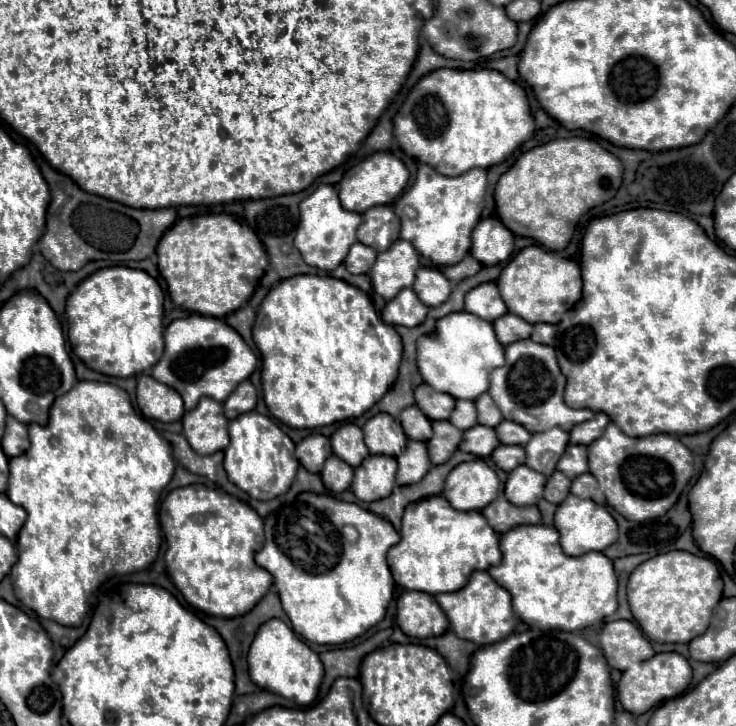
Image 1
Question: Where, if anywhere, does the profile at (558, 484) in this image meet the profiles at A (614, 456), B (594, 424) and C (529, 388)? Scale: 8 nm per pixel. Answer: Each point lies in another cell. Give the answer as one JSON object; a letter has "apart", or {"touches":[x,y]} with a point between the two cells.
{"A":"apart","B":"apart","C":"apart"}

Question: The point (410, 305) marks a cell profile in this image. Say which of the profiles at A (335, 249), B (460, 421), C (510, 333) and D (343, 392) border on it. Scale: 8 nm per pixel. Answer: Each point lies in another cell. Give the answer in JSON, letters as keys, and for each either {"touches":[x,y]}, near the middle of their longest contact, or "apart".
{"A":"apart","B":"apart","C":"apart","D":{"touches":[384,322]}}

